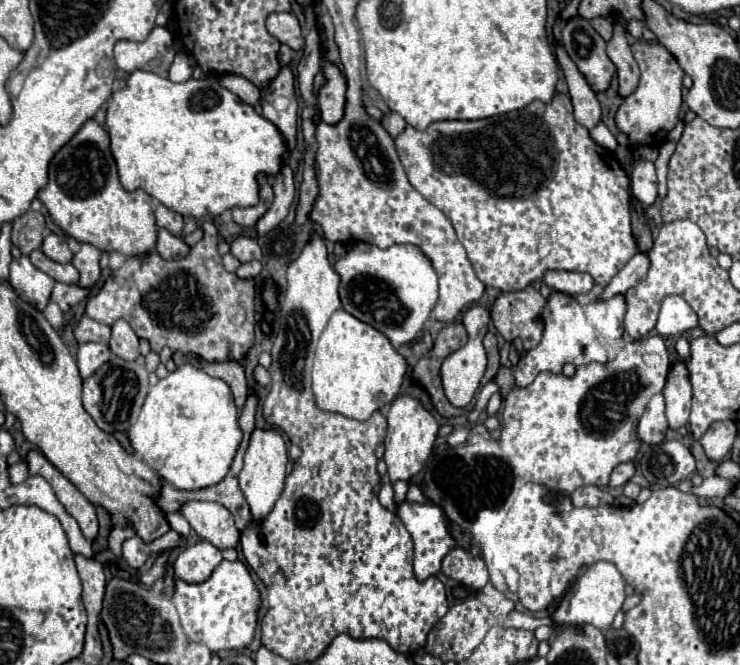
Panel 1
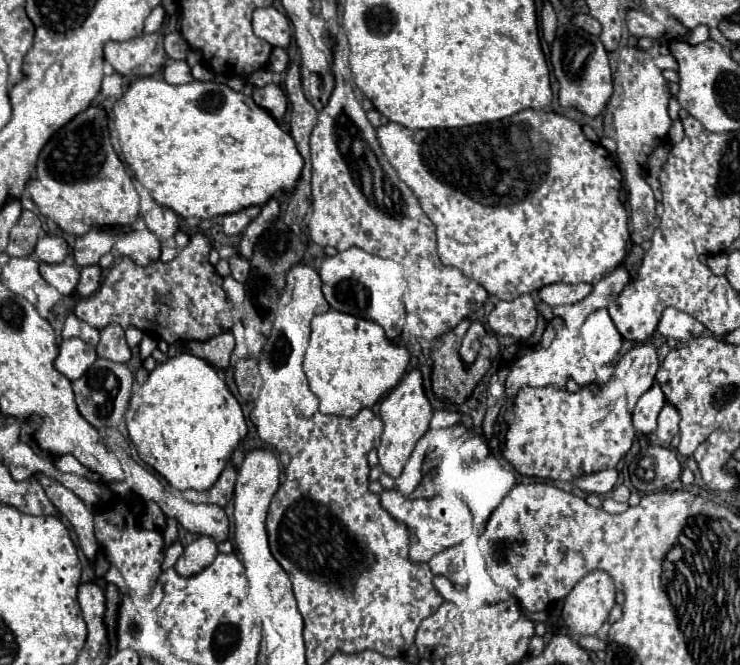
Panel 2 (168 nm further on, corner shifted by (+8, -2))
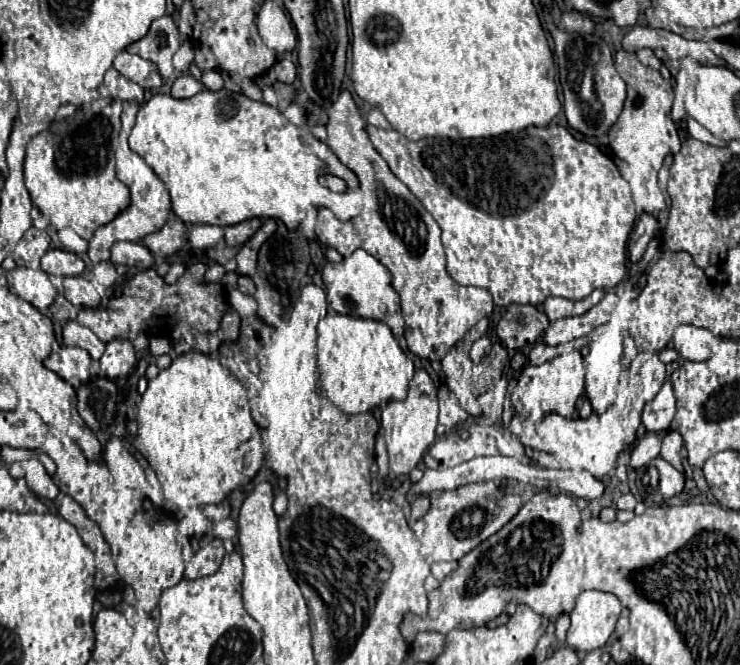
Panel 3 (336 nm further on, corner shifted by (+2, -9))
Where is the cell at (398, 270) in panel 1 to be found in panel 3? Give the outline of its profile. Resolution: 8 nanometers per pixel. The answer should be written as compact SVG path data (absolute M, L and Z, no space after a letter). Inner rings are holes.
M357 249L349 257L345 257L341 263L327 263L321 275L323 275L325 289L331 301L331 309L335 313L347 313L353 317L383 321L397 339L403 337L405 321L401 315L399 293L393 287L393 275L373 255L369 255L363 249Z

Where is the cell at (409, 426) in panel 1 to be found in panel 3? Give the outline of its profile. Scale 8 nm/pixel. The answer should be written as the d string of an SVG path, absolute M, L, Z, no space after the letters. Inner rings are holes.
M425 369L415 371L413 379L409 381L409 393L403 401L391 401L381 411L381 427L383 427L383 441L389 453L391 471L397 477L407 477L411 469L415 469L421 461L425 451L435 443L435 429L437 429L437 391L435 385Z

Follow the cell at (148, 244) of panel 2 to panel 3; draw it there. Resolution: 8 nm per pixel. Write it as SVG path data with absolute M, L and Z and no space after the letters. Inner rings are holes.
M117 241L111 247L111 261L115 265L127 265L143 271L151 269L155 263L151 251L137 241Z

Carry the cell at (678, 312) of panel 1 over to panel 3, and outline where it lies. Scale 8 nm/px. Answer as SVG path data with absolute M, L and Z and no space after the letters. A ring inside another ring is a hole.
M679 325L675 329L673 347L687 361L703 361L711 353L711 331L695 325Z

